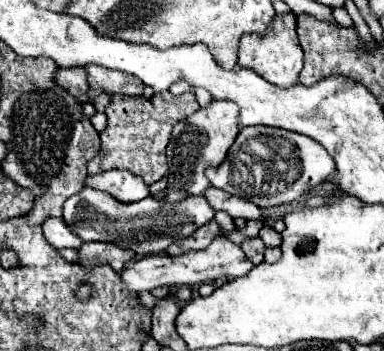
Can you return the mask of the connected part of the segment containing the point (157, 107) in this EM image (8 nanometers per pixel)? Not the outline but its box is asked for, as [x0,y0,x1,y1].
[87,92,199,184]

